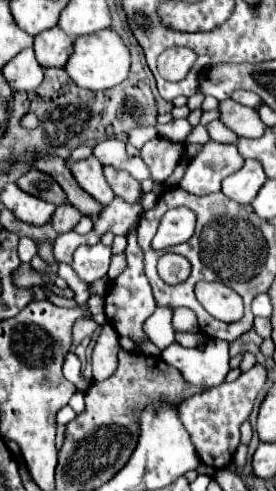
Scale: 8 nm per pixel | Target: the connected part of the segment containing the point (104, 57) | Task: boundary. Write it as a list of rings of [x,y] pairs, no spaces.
[[[109,28],[81,36],[75,40],[73,44],[73,54],[67,60],[65,66],[67,74],[71,76],[71,80],[75,84],[79,84],[79,88],[87,88],[87,90],[107,90],[113,88],[117,84],[121,84],[127,78],[129,72],[129,50],[123,44],[123,40]]]

